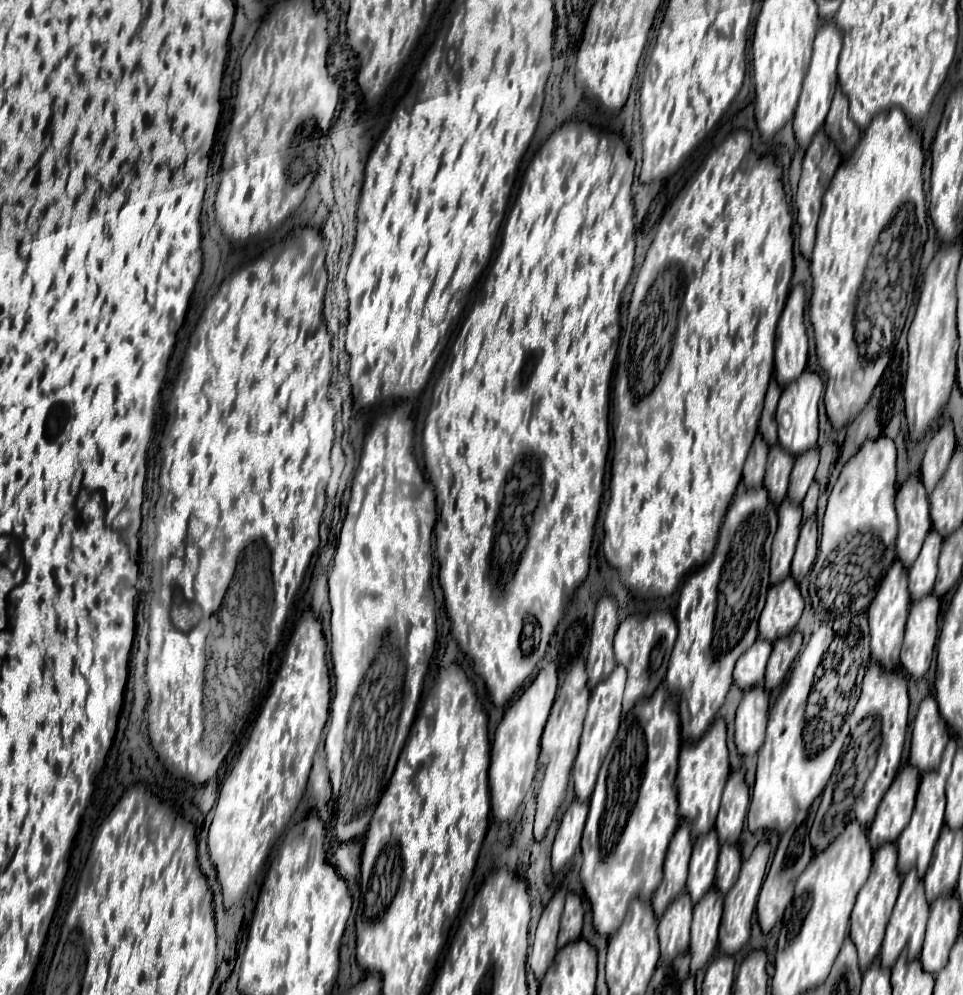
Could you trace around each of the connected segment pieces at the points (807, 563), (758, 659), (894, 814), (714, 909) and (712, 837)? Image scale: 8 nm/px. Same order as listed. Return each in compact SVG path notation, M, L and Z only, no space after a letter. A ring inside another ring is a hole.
M812 517L802 525L798 547L792 561L792 577L798 583L808 575L810 567L816 561L816 555L818 555L818 529L816 529L816 517Z
M756 639L756 643L752 645L752 649L748 649L748 653L744 653L734 669L734 685L742 691L752 689L754 685L764 683L764 673L766 673L766 663L770 657L772 645L768 645L768 641L760 641Z
M910 765L896 775L892 789L888 789L888 793L884 795L874 823L870 825L872 849L878 849L884 843L894 843L904 827L910 823L918 791L918 779L920 775Z
M712 889L700 905L694 905L694 921L692 921L692 941L690 941L690 975L696 975L704 969L718 945L718 927L722 917L724 897Z
M714 831L696 839L690 861L690 875L686 883L686 891L692 897L692 903L698 903L712 889L716 877L718 851L720 845Z

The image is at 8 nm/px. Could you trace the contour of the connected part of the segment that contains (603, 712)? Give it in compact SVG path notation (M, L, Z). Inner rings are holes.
M618 665L612 675L608 679L604 679L590 695L590 705L588 705L588 713L586 713L586 721L584 721L584 731L582 731L582 739L580 739L580 751L572 769L572 777L574 777L574 791L576 791L576 799L578 801L588 801L592 795L592 789L596 785L596 777L600 771L600 765L612 745L612 741L616 739L616 733L620 729L620 721L622 721L622 693L624 693L624 685L626 685L626 669L622 665Z

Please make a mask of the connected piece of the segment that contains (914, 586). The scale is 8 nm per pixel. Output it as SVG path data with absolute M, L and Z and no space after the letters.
M936 531L928 533L928 537L924 541L924 547L920 551L920 557L914 561L912 569L908 571L912 601L918 601L918 599L932 593L936 573L938 573L938 557L940 557L942 541L944 539Z

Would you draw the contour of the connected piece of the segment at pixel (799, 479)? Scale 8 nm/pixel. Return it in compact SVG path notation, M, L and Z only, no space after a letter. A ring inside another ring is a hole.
M812 449L812 453L804 453L804 457L796 457L796 465L792 469L792 481L788 487L788 499L796 505L800 505L806 497L808 487L814 481L814 473L818 467L818 449Z

